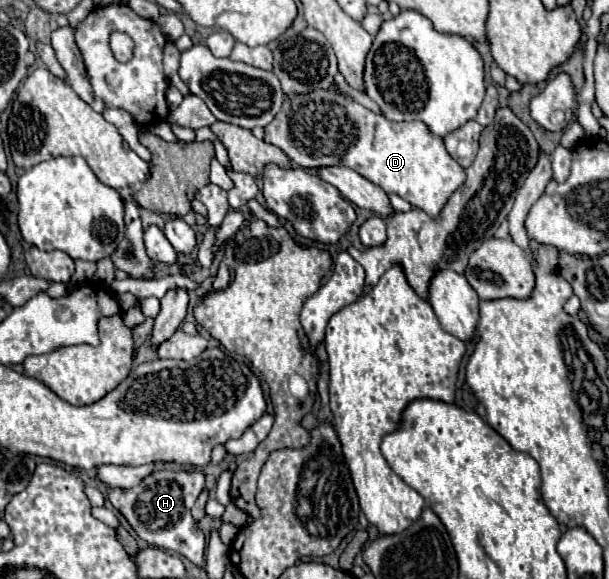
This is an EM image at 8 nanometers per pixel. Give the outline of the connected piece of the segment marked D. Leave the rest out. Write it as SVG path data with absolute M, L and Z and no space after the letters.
M330 87L328 91L312 91L312 95L292 95L286 97L284 107L276 115L276 119L266 127L266 143L272 143L280 147L298 167L316 169L324 165L340 165L350 167L374 185L382 187L386 193L396 193L404 201L408 201L412 207L424 209L430 217L436 217L448 197L464 183L466 173L464 167L460 167L450 153L444 147L444 141L434 135L426 123L422 121L410 121L410 123L396 123L382 115L372 113L370 109L362 107L360 103L350 101L348 97L342 97Z

